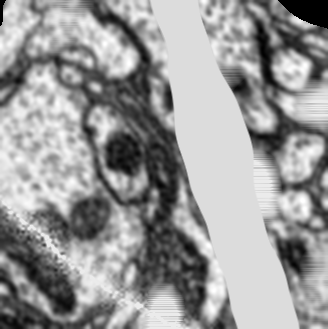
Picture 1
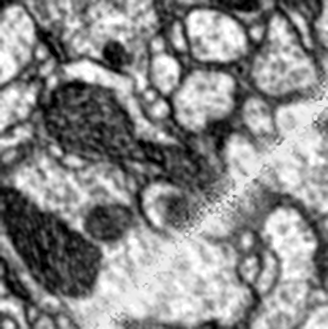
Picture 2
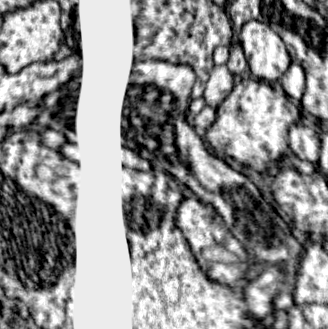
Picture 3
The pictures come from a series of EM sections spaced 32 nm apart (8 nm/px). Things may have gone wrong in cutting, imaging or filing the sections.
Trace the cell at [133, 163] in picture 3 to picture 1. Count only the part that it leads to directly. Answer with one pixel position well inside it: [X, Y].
[129, 275]

